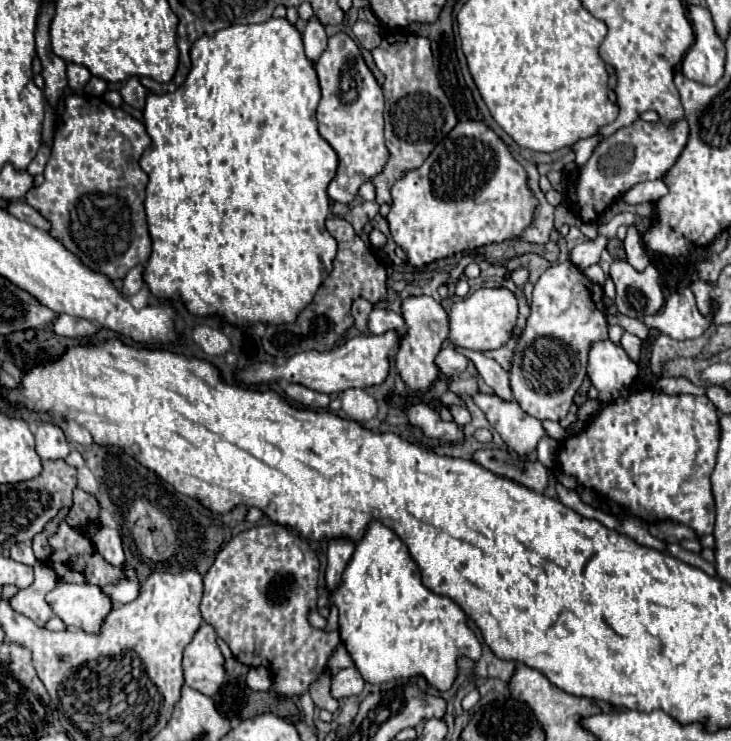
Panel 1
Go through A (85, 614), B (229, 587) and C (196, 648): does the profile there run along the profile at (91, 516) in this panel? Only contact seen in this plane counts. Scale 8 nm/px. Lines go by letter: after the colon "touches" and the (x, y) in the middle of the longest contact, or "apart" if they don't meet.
A: apart
B: apart
C: apart

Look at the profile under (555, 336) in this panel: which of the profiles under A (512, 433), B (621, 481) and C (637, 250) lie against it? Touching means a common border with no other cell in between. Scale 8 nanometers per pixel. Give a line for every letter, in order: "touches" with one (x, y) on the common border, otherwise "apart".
A: touches (525, 411)
B: touches (587, 354)
C: apart

